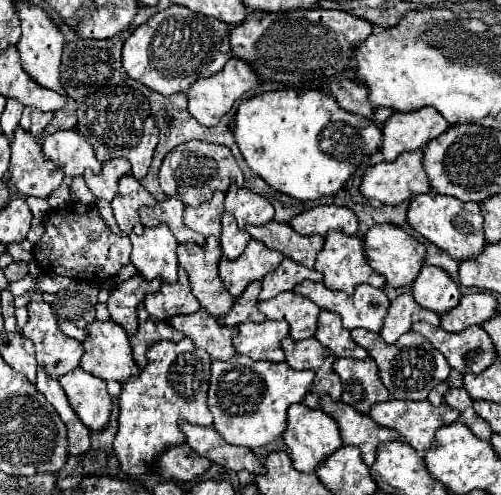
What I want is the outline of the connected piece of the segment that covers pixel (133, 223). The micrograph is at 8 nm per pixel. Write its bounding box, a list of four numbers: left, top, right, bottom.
[111,175,157,233]

